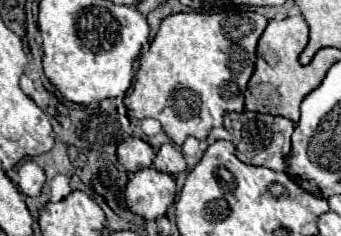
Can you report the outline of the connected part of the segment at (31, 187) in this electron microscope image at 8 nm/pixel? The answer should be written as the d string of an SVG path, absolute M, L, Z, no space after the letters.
M24 162L18 168L18 188L22 194L26 196L38 196L42 186L46 182L46 174L44 170L36 164L36 162Z

